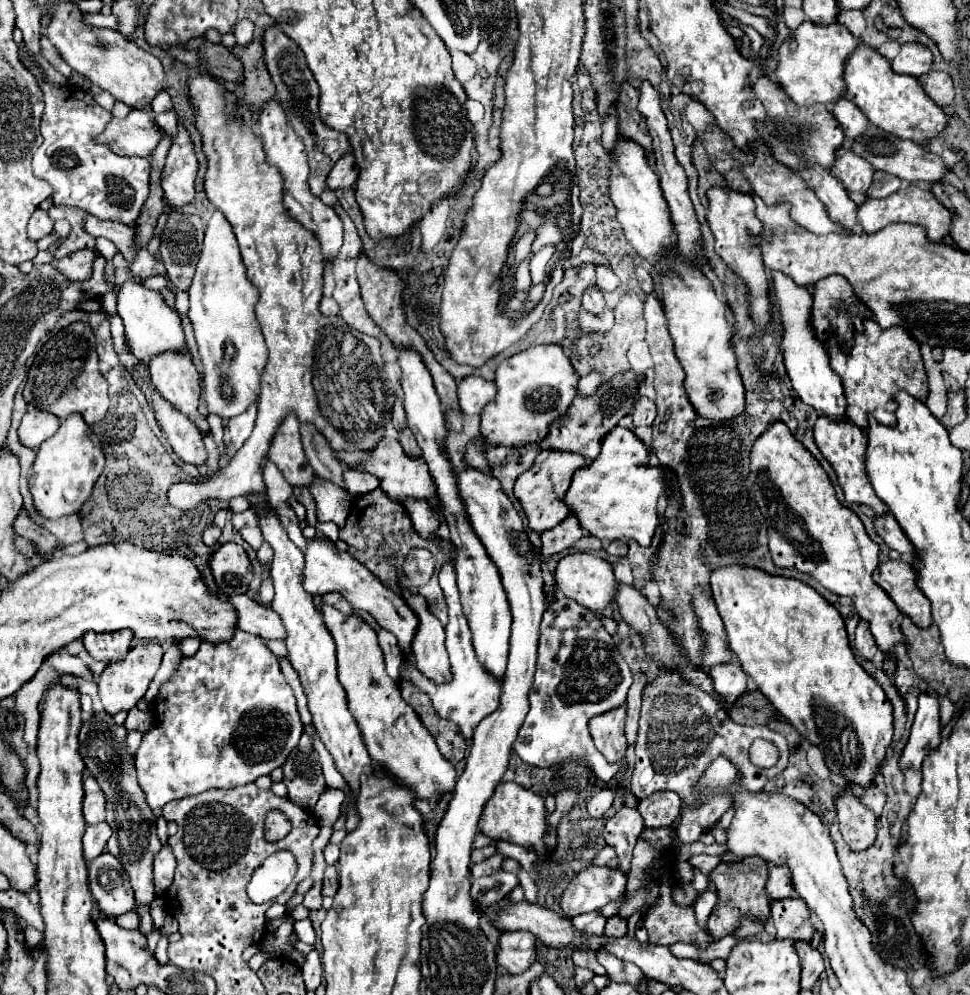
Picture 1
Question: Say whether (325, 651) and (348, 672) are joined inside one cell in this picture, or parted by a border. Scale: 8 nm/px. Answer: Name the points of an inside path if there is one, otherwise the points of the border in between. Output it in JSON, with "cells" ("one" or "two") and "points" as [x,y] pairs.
{"cells":"two","points":[[320,612],[323,615],[327,630],[329,630],[333,640],[335,640],[338,677],[347,693],[347,702],[351,712]]}

